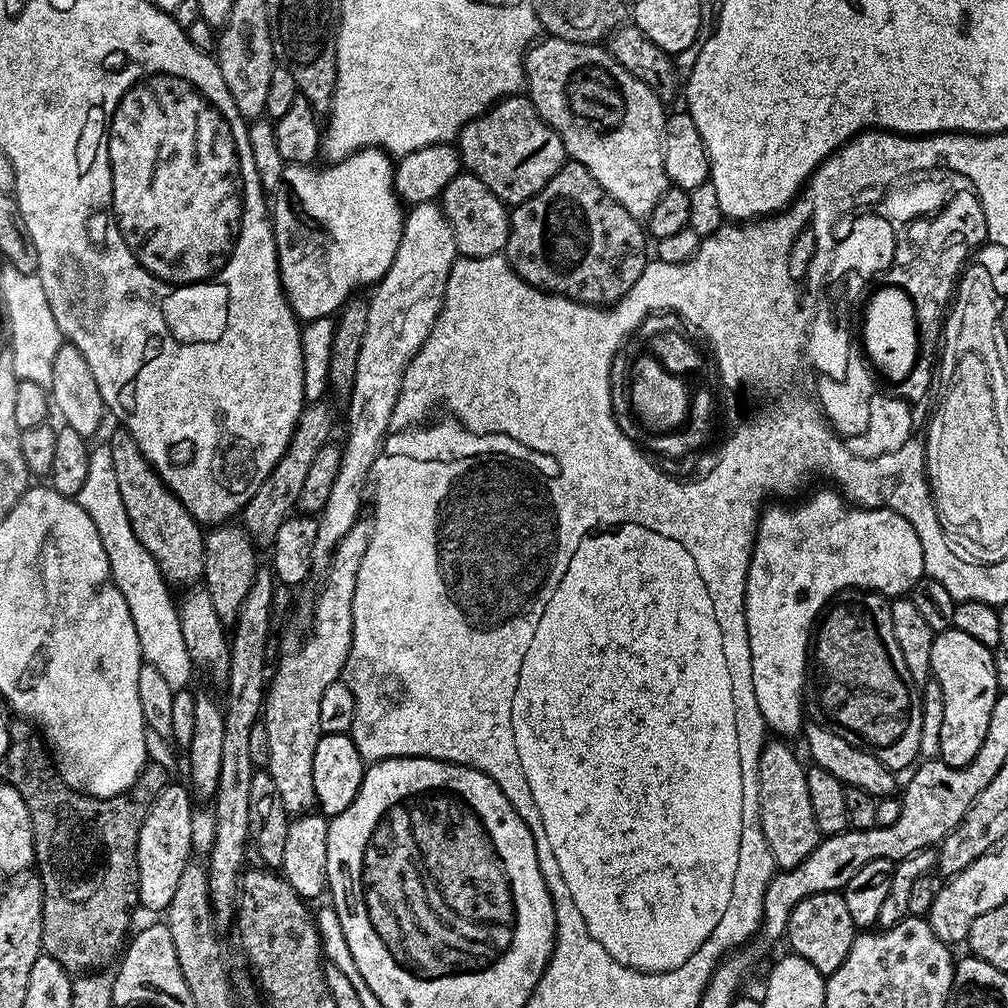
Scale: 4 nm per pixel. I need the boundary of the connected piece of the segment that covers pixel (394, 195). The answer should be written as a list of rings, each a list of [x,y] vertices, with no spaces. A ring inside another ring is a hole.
[[[373,146],[363,147],[344,160],[322,168],[295,162],[285,167],[284,177],[274,192],[276,201],[273,199],[270,204],[270,215],[272,232],[276,236],[280,284],[288,305],[301,321],[322,320],[339,313],[355,288],[363,284],[375,285],[386,270],[390,270],[406,215],[394,183],[394,160],[391,158],[383,147]]]

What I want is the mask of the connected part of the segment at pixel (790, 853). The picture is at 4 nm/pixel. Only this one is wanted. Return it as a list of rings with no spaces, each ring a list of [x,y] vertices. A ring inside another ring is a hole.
[[[772,738],[760,751],[758,770],[758,798],[760,799],[760,825],[762,834],[770,846],[777,869],[793,868],[820,844],[822,839],[818,822],[814,822],[814,810],[810,806],[810,789],[806,786],[806,764],[796,757],[791,743]]]

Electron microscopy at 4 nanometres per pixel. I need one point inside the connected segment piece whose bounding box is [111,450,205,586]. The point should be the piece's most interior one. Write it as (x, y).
(168, 533)

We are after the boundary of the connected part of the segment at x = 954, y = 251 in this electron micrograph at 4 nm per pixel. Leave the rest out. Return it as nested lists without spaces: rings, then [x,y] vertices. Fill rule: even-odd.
[[[964,202],[960,206],[962,214],[947,214],[947,211],[941,210],[932,215],[932,222],[926,222],[926,216],[918,217],[914,220],[914,226],[907,223],[899,229],[896,238],[896,253],[893,256],[892,265],[886,271],[886,283],[883,287],[887,291],[893,291],[898,288],[900,292],[905,293],[905,299],[919,301],[923,307],[934,307],[937,311],[948,312],[953,293],[957,291],[956,279],[964,272],[969,263],[968,255],[972,252],[973,245],[966,241],[966,234],[974,234],[974,241],[980,242],[986,236],[986,218],[983,214],[978,214],[978,209]],[[951,236],[957,236],[960,244],[948,244]]]

